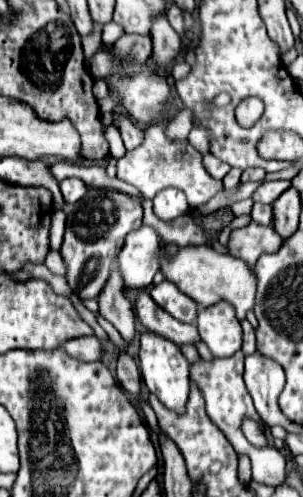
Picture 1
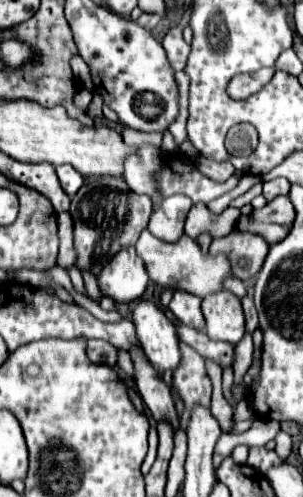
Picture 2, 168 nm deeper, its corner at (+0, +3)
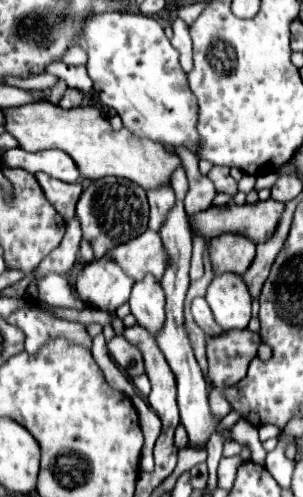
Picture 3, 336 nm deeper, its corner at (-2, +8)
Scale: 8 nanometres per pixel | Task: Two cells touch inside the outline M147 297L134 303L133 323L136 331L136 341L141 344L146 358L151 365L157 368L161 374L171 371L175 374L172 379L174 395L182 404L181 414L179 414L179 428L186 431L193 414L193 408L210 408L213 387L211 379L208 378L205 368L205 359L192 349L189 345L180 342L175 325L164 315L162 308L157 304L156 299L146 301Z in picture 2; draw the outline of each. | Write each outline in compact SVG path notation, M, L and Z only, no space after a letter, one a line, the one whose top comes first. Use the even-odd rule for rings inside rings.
M145 296L133 306L136 341L157 371L161 374L171 371L176 375L182 353L175 325L164 315L156 299L146 300Z
M180 343L181 364L172 379L174 395L182 404L179 414L179 428L186 431L193 414L193 408L210 408L213 387L205 368L205 359L189 345Z

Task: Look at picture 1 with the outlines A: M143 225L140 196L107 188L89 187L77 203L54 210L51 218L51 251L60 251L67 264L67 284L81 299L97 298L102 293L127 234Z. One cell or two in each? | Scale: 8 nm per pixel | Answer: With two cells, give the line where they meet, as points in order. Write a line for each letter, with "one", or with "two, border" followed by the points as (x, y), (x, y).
A: two, border (64, 209), (66, 219), (60, 250)

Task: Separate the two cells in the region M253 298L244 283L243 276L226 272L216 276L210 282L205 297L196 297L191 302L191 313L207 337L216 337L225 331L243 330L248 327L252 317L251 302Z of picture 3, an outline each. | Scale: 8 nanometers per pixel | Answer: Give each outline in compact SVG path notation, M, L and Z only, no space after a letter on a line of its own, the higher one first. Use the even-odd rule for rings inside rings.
M226 272L210 282L205 300L218 325L225 331L243 330L252 317L253 298L244 283L243 276Z
M205 297L194 298L194 301L191 302L190 307L196 324L200 326L201 330L204 330L207 337L221 336L221 334L225 333L225 330L216 322L216 319L212 314L208 301L205 300Z

